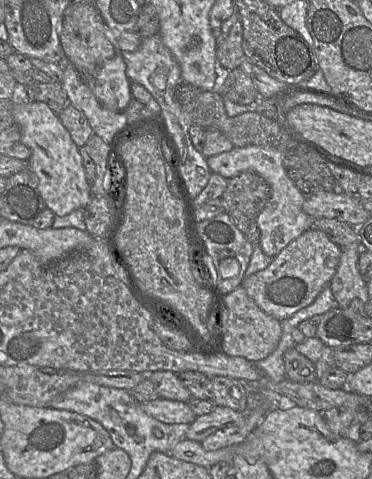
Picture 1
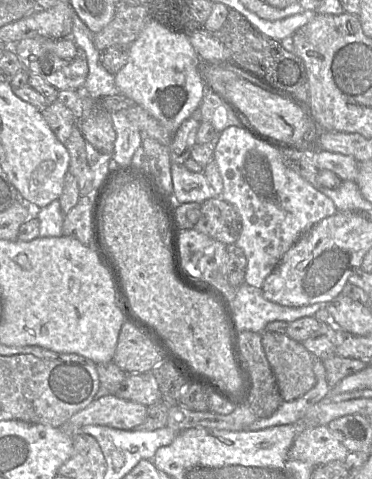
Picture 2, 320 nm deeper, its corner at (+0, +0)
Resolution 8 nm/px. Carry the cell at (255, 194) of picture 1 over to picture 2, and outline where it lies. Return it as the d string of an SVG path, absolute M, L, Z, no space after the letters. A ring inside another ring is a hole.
M215 196L201 203L200 217L195 230L226 245L235 243L240 236L242 220L237 209Z

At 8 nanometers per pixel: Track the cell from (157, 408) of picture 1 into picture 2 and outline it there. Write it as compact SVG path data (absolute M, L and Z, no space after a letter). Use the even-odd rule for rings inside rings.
M105 395L75 413L61 428L71 435L85 425L100 425L121 430L134 430L146 418L147 406Z

